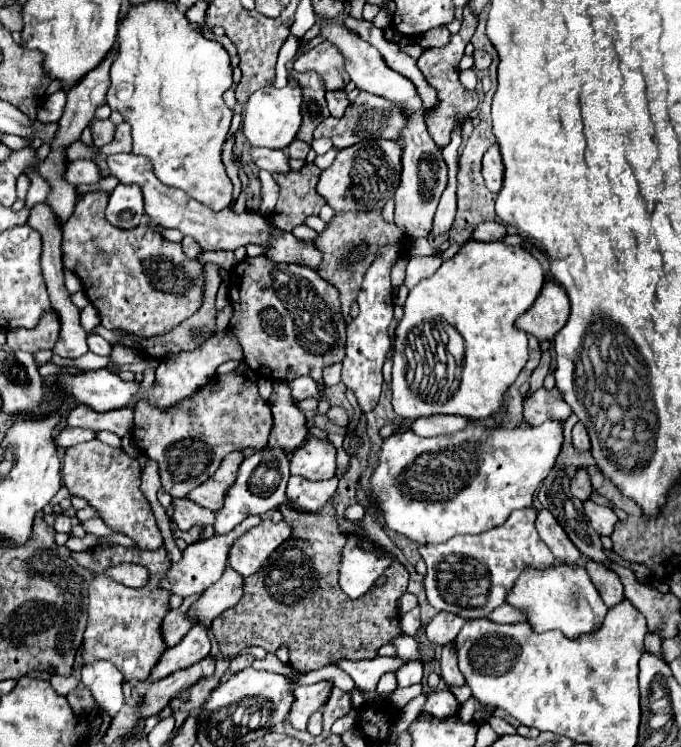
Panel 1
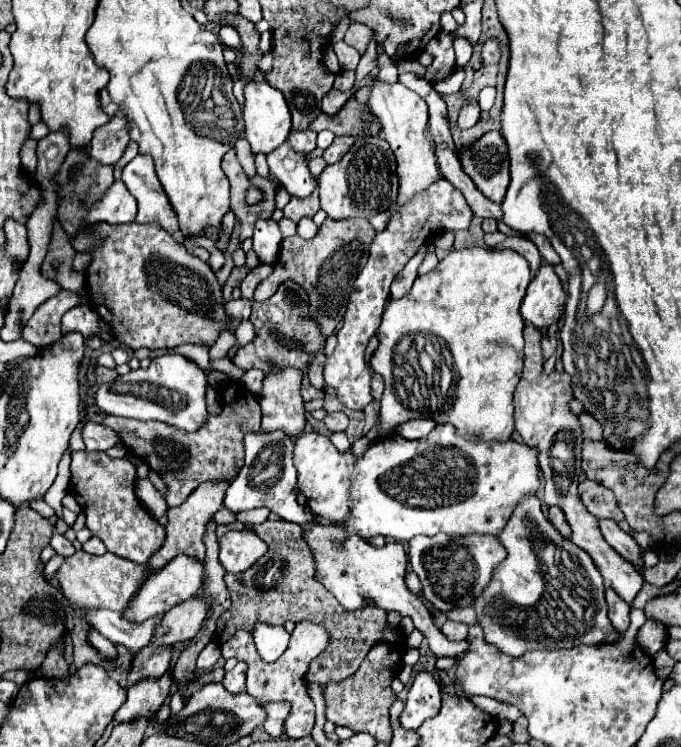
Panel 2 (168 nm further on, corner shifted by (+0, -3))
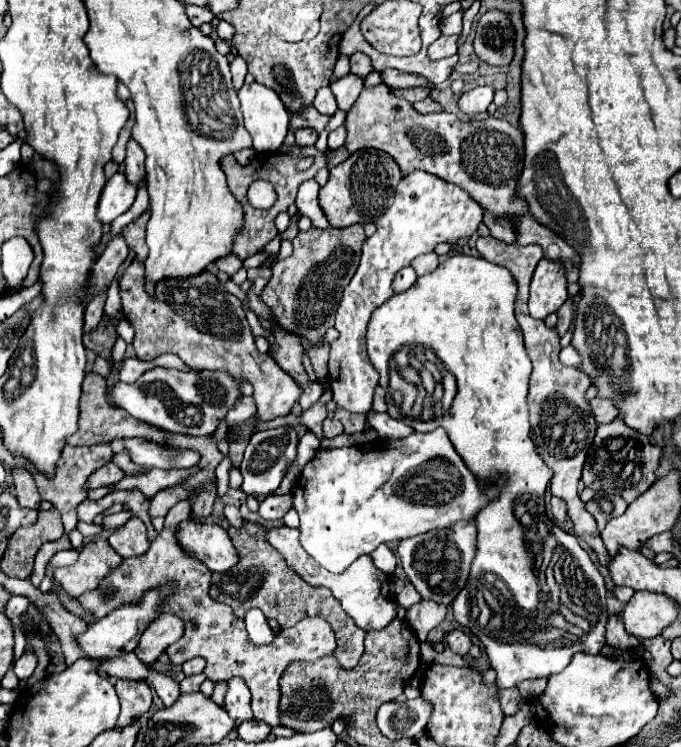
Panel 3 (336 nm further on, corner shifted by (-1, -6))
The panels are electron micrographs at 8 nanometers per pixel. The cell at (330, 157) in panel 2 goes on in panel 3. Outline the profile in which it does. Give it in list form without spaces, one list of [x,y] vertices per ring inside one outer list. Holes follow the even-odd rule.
[[[380,82],[376,86],[364,88],[354,102],[352,110],[346,116],[346,128],[348,128],[348,138],[346,138],[346,148],[348,152],[356,152],[360,148],[376,148],[386,152],[388,156],[394,158],[394,162],[400,166],[402,172],[412,172],[412,170],[424,170],[428,174],[434,174],[442,178],[444,182],[452,182],[460,186],[472,200],[476,200],[482,210],[484,210],[484,224],[490,228],[490,236],[514,244],[518,234],[514,230],[514,216],[522,214],[520,210],[528,210],[528,202],[518,196],[516,186],[518,178],[522,174],[524,166],[524,134],[520,128],[508,124],[506,120],[498,118],[482,118],[482,120],[472,120],[472,122],[462,122],[450,112],[432,112],[432,114],[420,114],[414,110],[410,102],[404,98],[396,98],[390,88]]]

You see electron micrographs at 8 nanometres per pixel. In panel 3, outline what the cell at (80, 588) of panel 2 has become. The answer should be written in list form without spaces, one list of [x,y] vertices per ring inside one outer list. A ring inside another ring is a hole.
[[[96,536],[96,540],[82,546],[74,564],[54,568],[54,580],[70,596],[80,596],[96,588],[96,582],[100,582],[100,578],[104,578],[104,574],[108,574],[108,570],[120,562],[122,558],[112,550],[106,536]]]

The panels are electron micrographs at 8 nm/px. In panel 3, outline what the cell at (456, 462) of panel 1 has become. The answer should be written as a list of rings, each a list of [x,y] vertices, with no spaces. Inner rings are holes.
[[[436,428],[432,432],[426,432],[426,434],[410,434],[408,438],[402,438],[402,440],[386,440],[386,438],[380,438],[380,440],[374,440],[374,442],[368,442],[368,444],[358,444],[358,446],[344,446],[344,448],[334,448],[334,450],[318,450],[316,456],[304,466],[298,482],[294,484],[292,488],[292,498],[294,498],[294,510],[298,512],[300,516],[300,544],[302,548],[322,566],[326,568],[328,572],[332,574],[340,574],[344,572],[358,556],[362,554],[372,554],[376,550],[378,544],[382,542],[398,542],[400,538],[412,538],[414,534],[424,534],[428,530],[434,530],[434,528],[444,528],[444,526],[452,526],[452,522],[460,522],[460,520],[474,520],[476,516],[476,510],[488,502],[488,498],[492,498],[496,490],[492,492],[480,492],[478,490],[478,482],[474,478],[472,472],[468,472],[468,468],[464,468],[464,462],[462,458],[458,456],[458,452],[454,450],[448,434],[444,428]]]

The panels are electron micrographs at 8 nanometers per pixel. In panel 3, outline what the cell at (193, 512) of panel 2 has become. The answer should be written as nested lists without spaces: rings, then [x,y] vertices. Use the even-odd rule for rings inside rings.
[[[188,500],[178,502],[168,514],[164,530],[156,536],[156,540],[150,544],[150,548],[142,556],[124,558],[122,564],[118,564],[110,574],[106,574],[98,590],[84,592],[76,598],[76,602],[88,610],[96,620],[104,618],[108,612],[116,610],[122,604],[136,604],[142,600],[142,596],[148,590],[158,590],[162,586],[174,584],[172,598],[164,600],[160,606],[160,612],[176,614],[184,622],[184,634],[182,638],[168,646],[166,654],[170,656],[172,664],[184,664],[188,658],[202,656],[206,660],[206,672],[208,678],[218,682],[228,682],[234,676],[240,676],[246,686],[252,692],[252,710],[254,718],[260,722],[266,722],[268,726],[280,724],[280,674],[284,672],[284,666],[294,660],[316,660],[326,654],[332,654],[336,648],[336,638],[328,626],[328,622],[320,618],[304,618],[292,628],[282,628],[278,636],[266,644],[266,646],[254,646],[254,642],[248,640],[244,620],[238,620],[230,606],[224,606],[208,596],[210,590],[210,572],[208,568],[200,566],[194,558],[184,556],[184,550],[176,544],[176,524],[190,518],[192,504]]]

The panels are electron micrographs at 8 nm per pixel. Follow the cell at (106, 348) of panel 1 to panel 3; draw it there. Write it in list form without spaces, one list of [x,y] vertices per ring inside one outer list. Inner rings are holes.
[[[96,294],[88,306],[86,306],[86,316],[84,316],[84,330],[90,332],[98,326],[98,322],[102,320],[104,316],[104,300],[106,300],[106,294]]]

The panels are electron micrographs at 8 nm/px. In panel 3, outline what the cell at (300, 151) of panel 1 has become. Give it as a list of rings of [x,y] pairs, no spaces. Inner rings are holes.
[[[300,128],[294,134],[296,134],[296,144],[298,146],[312,146],[318,140],[318,134],[316,134],[314,128]]]

